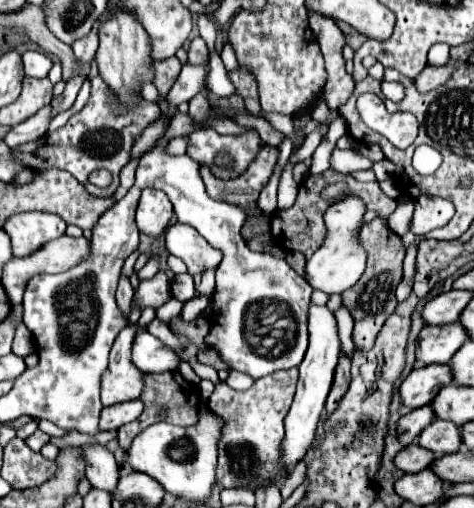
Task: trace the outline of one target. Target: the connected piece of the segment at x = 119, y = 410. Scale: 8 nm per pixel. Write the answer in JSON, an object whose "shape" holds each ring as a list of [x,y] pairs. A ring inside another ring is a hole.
{"shape":[[[125,401],[119,405],[103,407],[101,419],[99,419],[99,429],[101,431],[117,431],[121,425],[135,421],[143,413],[143,403],[139,401]]]}

